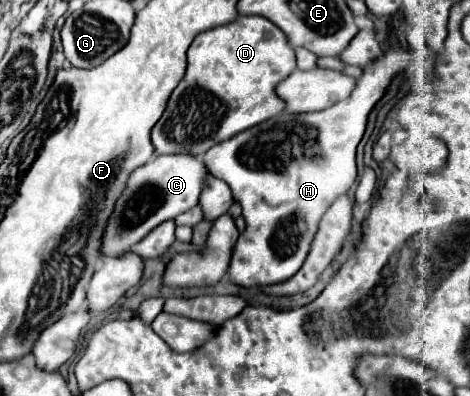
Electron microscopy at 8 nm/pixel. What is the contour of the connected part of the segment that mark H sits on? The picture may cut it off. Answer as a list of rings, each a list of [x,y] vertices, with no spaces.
[[[394,43],[372,67],[364,69],[354,91],[344,101],[316,113],[282,111],[222,141],[222,145],[214,145],[214,149],[202,157],[208,171],[214,175],[208,175],[200,195],[206,219],[224,215],[234,201],[242,205],[242,217],[246,219],[246,231],[232,251],[228,269],[230,283],[242,287],[274,285],[290,279],[302,267],[316,235],[318,221],[332,201],[346,193],[356,181],[356,147],[364,135],[368,113],[384,95],[390,79],[398,71],[404,71],[408,61],[408,47]]]

